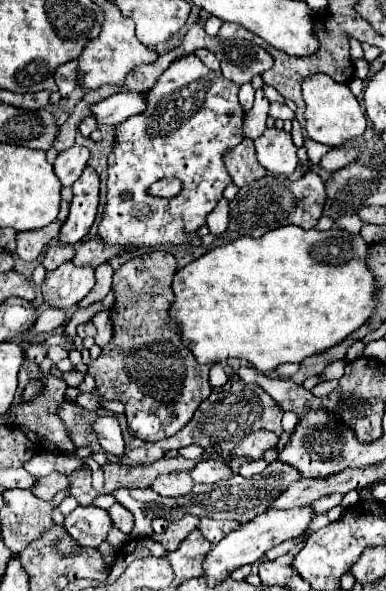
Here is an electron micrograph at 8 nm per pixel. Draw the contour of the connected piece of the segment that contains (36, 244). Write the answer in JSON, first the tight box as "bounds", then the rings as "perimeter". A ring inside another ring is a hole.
{"bounds":[16,202,68,262],"perimeter":[[[62,202],[60,206],[60,214],[58,218],[44,226],[42,230],[30,230],[30,232],[18,232],[16,234],[16,254],[22,258],[22,260],[28,260],[28,262],[34,262],[42,252],[44,248],[58,238],[60,234],[60,228],[62,224],[66,222],[68,218],[68,202]]]}

